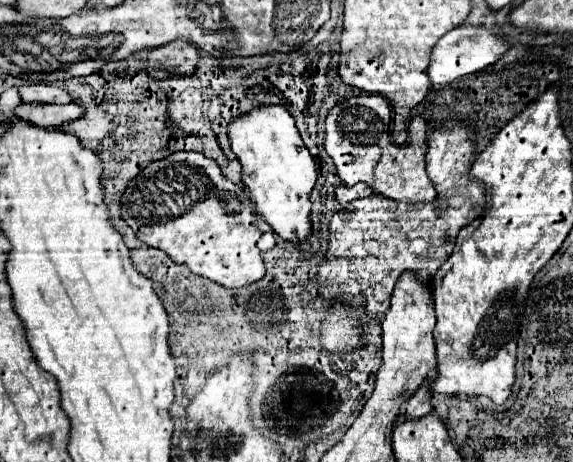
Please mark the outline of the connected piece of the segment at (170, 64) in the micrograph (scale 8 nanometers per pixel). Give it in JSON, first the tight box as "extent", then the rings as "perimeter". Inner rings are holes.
{"extent":[147,40,197,80],"perimeter":[[[177,40],[163,48],[153,48],[147,52],[147,74],[151,76],[151,80],[191,76],[197,70],[197,62],[197,48]]]}

